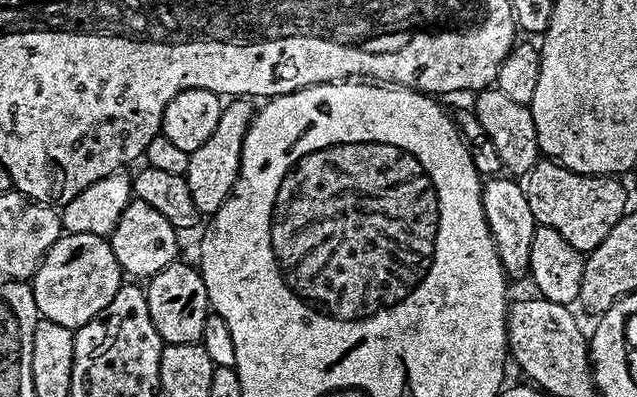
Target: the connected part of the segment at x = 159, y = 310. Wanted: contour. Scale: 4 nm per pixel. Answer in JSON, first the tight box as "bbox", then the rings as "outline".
{"bbox":[146,260,209,343],"outline":[[[183,260],[173,261],[146,283],[149,316],[153,316],[153,328],[157,328],[164,343],[199,342],[205,332],[205,320],[209,313],[207,289],[202,273],[191,266],[186,266]]]}

